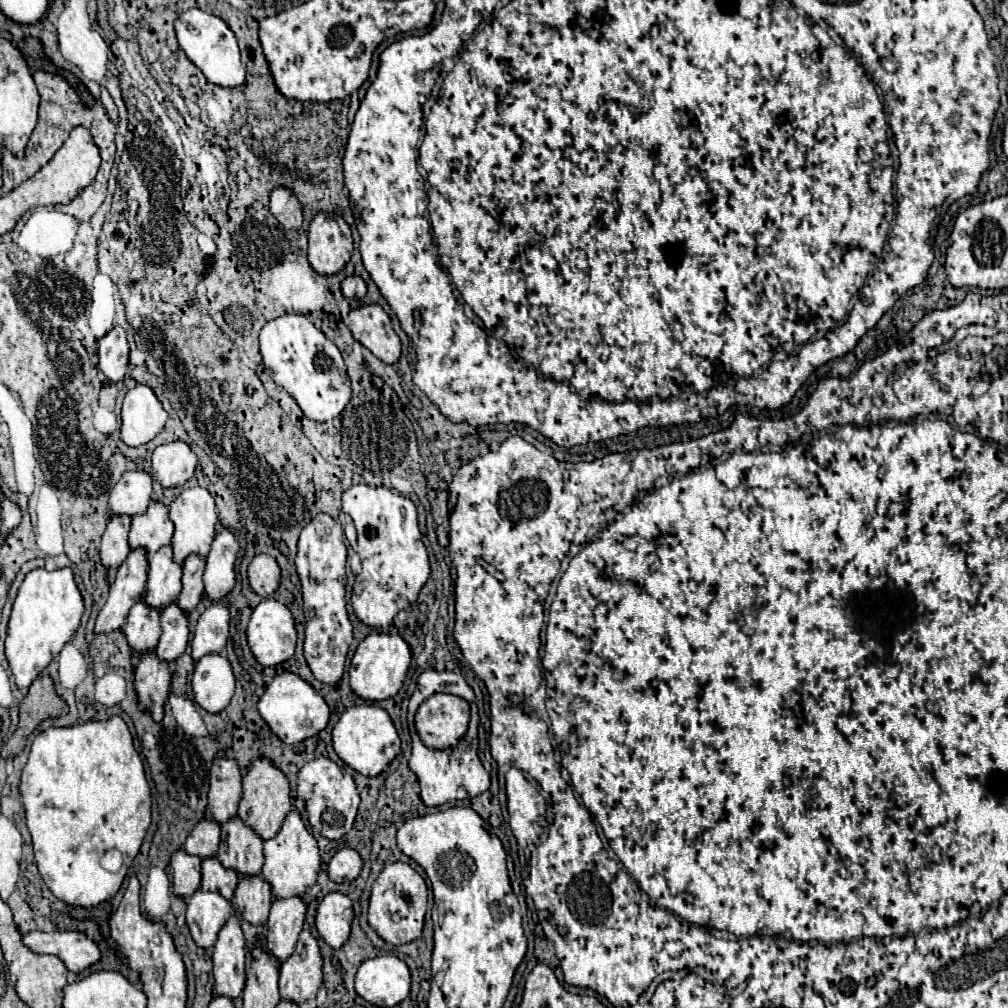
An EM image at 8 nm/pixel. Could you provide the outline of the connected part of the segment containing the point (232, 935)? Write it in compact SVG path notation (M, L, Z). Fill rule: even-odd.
M230 915L226 925L220 929L218 939L212 949L214 961L214 991L236 999L244 989L244 957L246 957L246 939L240 929L240 919Z

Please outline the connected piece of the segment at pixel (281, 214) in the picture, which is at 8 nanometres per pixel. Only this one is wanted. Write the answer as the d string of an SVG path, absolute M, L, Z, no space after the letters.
M280 185L270 191L270 213L286 229L300 229L302 227L302 205L290 187Z

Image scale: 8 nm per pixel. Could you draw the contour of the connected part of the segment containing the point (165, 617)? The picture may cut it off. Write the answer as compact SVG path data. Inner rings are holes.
M176 601L162 609L162 635L156 645L156 655L164 661L178 659L188 643L188 615Z

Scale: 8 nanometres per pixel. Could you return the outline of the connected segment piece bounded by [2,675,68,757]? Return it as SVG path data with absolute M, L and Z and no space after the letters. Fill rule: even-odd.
M40 675L30 685L26 697L20 703L20 723L14 735L4 743L2 757L20 755L30 733L48 717L62 717L68 713L66 701L56 693L50 675Z

